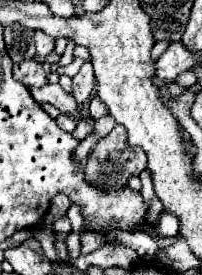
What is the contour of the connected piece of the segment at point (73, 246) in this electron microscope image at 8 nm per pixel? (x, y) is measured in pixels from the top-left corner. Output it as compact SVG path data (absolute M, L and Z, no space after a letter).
M71 231L69 236L61 236L59 234L55 234L55 237L64 240L67 245L69 256L71 258L77 258L80 256L81 245L79 231Z

